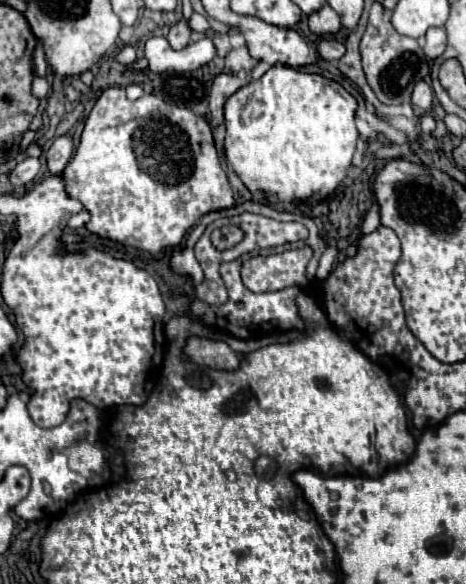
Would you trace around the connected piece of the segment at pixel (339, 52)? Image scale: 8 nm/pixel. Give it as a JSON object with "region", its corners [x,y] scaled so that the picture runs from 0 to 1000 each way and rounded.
{"region":[[[691,67],[691,74],[682,77],[682,91],[695,104],[725,104],[742,91],[742,77],[730,74],[730,70]]]}

